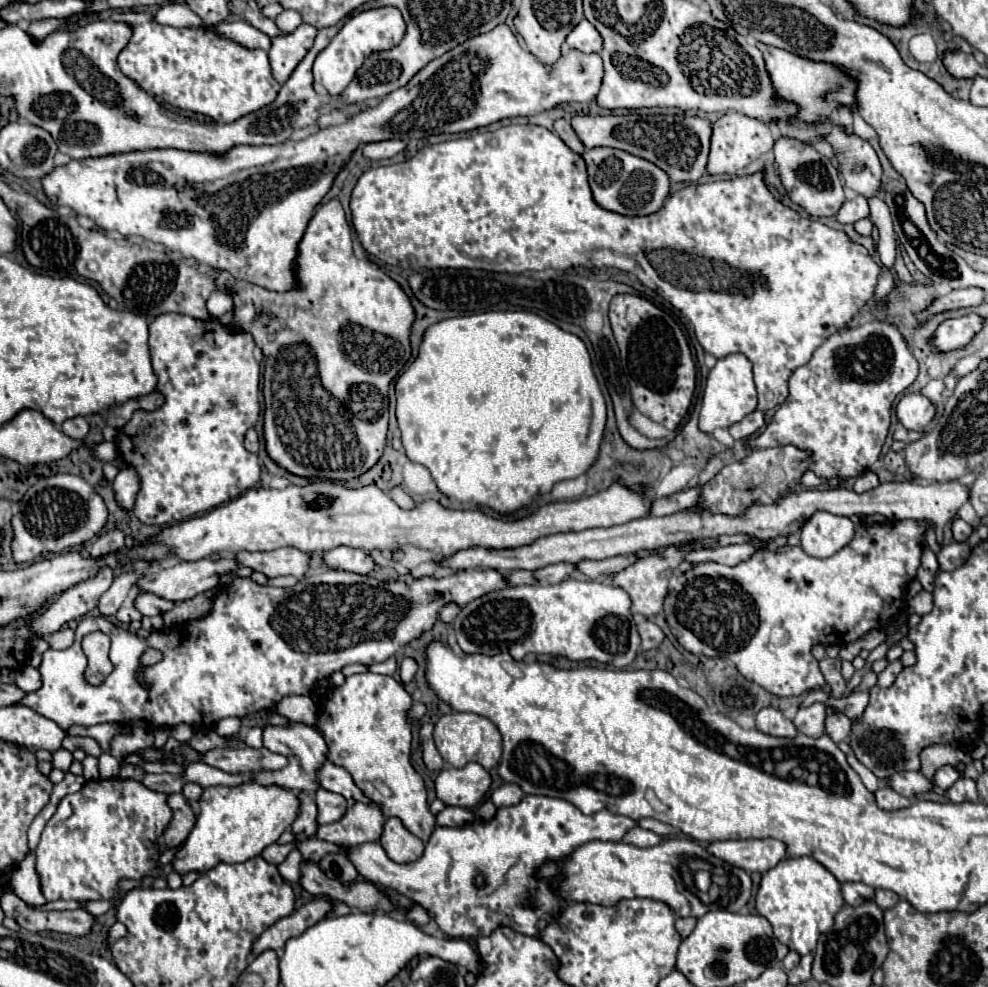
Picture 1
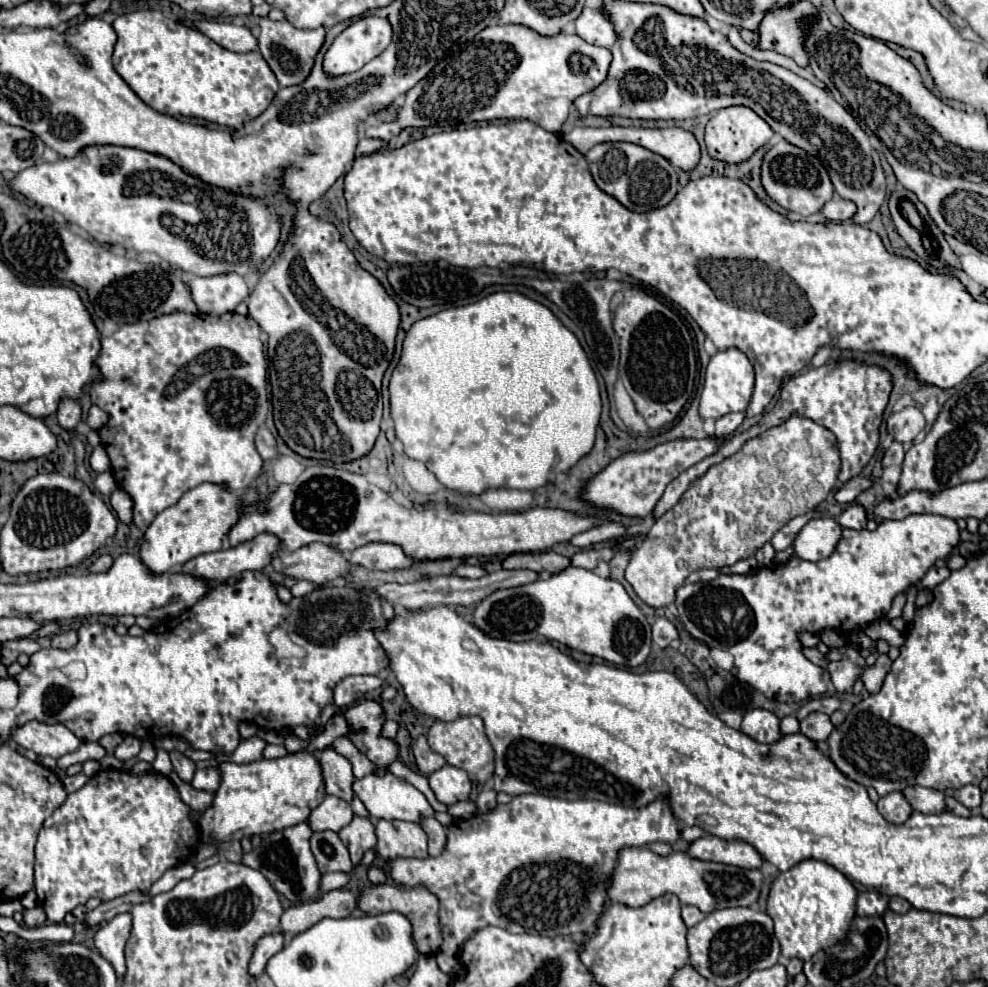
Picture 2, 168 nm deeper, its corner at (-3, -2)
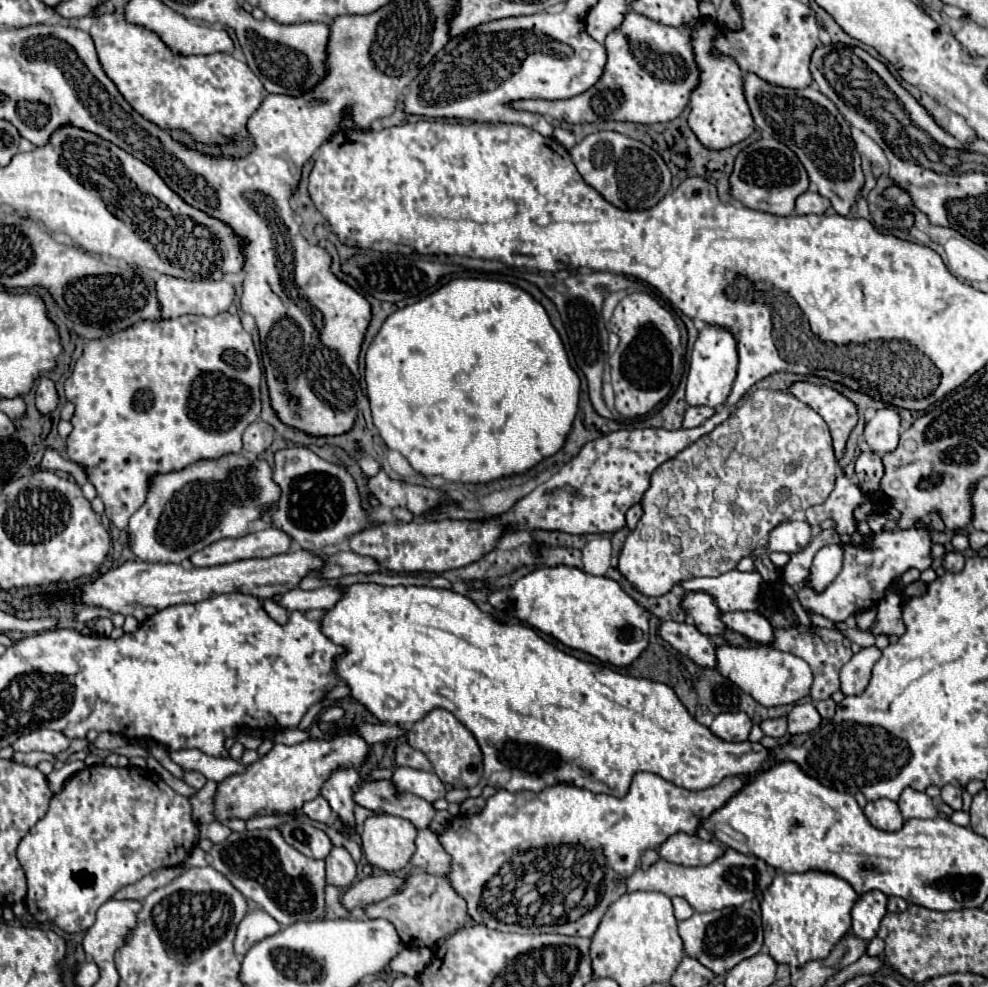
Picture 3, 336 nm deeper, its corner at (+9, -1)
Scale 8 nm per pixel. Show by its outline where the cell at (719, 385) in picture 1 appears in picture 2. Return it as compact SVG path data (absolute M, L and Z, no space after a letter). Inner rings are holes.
M739 349L719 351L717 355L711 357L705 371L705 385L701 391L701 405L699 405L701 419L709 419L709 417L719 419L733 411L745 411L747 405L751 403L753 387L755 387L755 371L751 361Z

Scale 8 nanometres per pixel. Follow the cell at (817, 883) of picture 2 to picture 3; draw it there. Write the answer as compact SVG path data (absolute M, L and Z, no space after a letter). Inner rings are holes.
M827 872L777 874L761 902L765 948L777 964L803 966L809 960L823 960L833 946L851 930L851 908L859 894L845 880Z

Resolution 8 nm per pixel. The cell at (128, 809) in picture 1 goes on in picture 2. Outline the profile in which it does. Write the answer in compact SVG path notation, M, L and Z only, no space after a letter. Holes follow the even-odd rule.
M103 769L93 775L85 787L67 795L65 803L45 819L35 845L35 891L47 919L61 923L69 911L91 897L111 901L137 889L147 891L169 867L193 857L201 837L197 825L191 823L189 811L175 785L161 773L135 777L127 771Z

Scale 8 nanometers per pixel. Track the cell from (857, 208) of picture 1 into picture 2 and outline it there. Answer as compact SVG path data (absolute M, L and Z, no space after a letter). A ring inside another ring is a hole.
M833 197L825 207L823 207L823 215L833 221L833 223L839 223L839 221L849 221L853 219L855 215L855 209L857 205L853 201L847 201L847 199L841 199L841 197Z

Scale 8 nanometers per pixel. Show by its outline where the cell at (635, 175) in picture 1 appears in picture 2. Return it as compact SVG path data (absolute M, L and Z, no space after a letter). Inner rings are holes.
M599 143L587 155L591 175L601 191L615 197L629 211L645 213L659 207L665 207L677 193L677 175L675 167L639 145L633 143Z

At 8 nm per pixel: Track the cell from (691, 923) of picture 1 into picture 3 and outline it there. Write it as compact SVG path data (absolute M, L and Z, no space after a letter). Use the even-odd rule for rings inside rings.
M679 896L673 898L673 908L675 908L675 918L677 920L685 920L685 918L689 918L693 914L693 908L689 906L689 902L679 898Z

